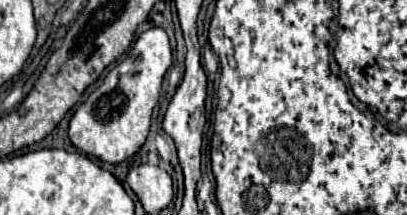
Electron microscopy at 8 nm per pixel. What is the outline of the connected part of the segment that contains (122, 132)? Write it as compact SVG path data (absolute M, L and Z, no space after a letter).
M161 27L143 31L129 55L107 73L103 83L73 113L69 123L71 143L83 153L95 155L107 163L121 163L133 157L145 143L151 125L151 113L159 101L163 75L169 67L171 45L167 33Z

